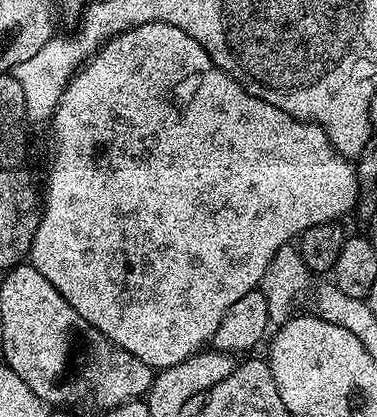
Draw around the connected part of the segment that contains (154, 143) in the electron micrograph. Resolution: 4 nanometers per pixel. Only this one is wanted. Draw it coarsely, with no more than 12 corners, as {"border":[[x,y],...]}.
{"border":[[169,22],[67,81],[29,262],[153,370],[354,163]]}

